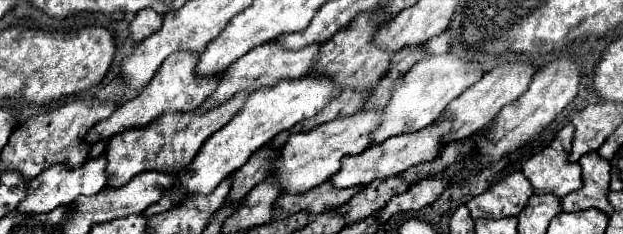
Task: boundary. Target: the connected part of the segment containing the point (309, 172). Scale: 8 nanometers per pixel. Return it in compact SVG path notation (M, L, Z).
M380 109L376 111L358 111L346 119L334 119L330 123L318 125L306 133L294 133L288 143L282 145L282 155L272 169L272 175L278 179L278 187L284 193L302 193L310 191L316 185L328 181L342 163L346 155L358 155L360 151L368 149L370 133L378 125Z

